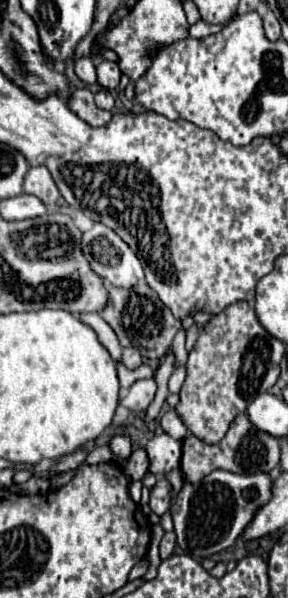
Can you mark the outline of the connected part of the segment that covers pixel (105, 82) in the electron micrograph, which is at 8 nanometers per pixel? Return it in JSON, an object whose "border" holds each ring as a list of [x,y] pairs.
{"border":[[[103,59],[97,65],[97,77],[99,77],[99,85],[103,89],[117,89],[119,81],[121,81],[121,71],[119,65],[115,61],[107,61]]]}

